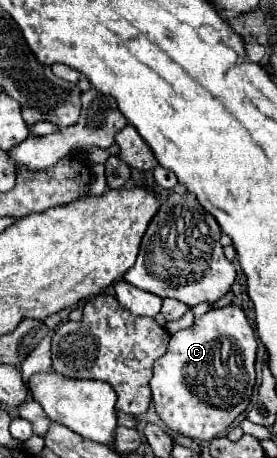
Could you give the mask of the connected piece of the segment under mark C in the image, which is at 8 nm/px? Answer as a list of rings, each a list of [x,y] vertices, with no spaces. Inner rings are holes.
[[[238,305],[210,309],[208,313],[198,317],[192,327],[174,333],[170,337],[168,351],[160,359],[156,359],[154,375],[150,379],[152,401],[164,427],[174,429],[194,441],[212,441],[214,437],[222,435],[250,403],[252,389],[256,383],[256,373],[254,373],[256,347],[258,343],[254,331],[244,311]]]

